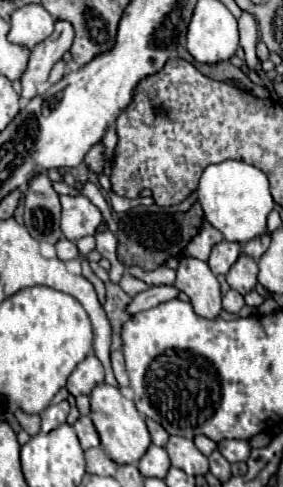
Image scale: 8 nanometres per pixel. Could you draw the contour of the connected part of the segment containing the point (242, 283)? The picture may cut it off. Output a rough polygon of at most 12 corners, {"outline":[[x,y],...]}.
{"outline":[[241,253],[227,273],[231,289],[247,295],[257,285],[257,261]]}

